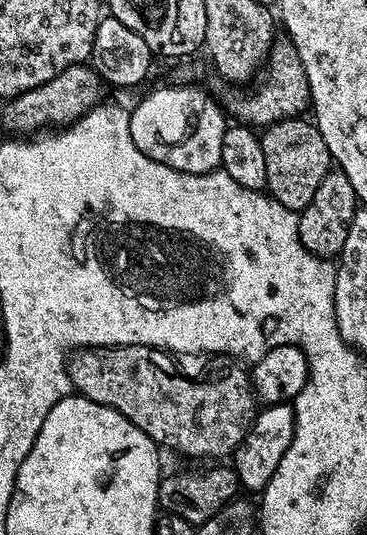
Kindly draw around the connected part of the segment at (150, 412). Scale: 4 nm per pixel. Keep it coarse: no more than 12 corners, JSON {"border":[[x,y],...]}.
{"border":[[155,346],[73,351],[70,385],[159,447],[233,455],[256,399]]}

